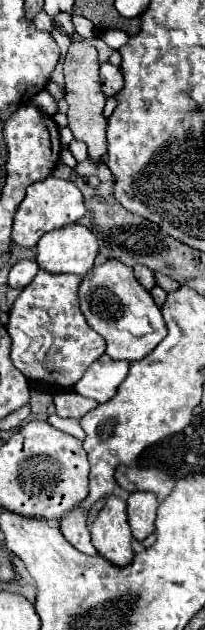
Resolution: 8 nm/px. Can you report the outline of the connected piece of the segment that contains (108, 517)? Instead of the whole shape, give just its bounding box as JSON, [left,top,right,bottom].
[91,495,133,565]

